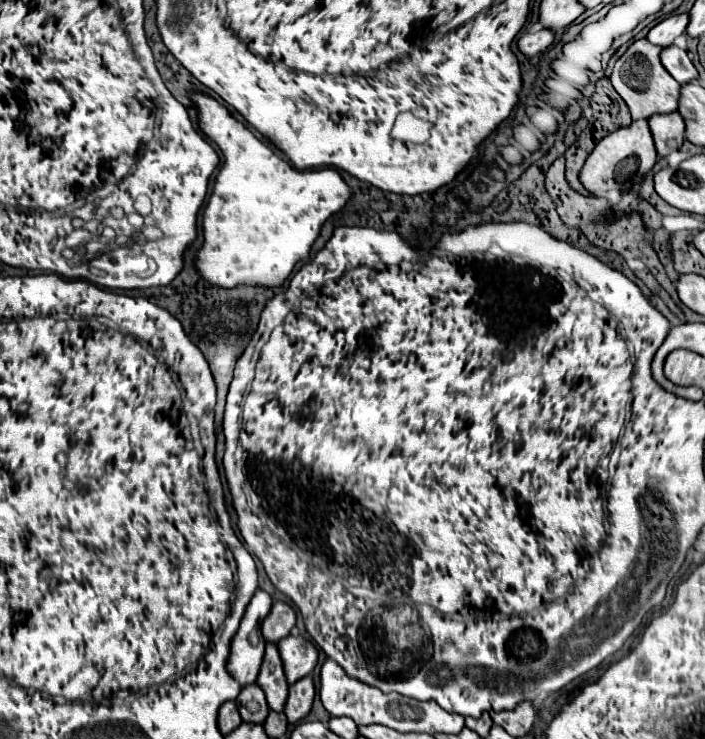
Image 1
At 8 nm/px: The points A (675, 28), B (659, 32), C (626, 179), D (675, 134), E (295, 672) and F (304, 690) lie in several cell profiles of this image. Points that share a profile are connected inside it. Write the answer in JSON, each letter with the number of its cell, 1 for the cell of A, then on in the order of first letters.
{"A":1,"B":1,"C":2,"D":3,"E":4,"F":5}

